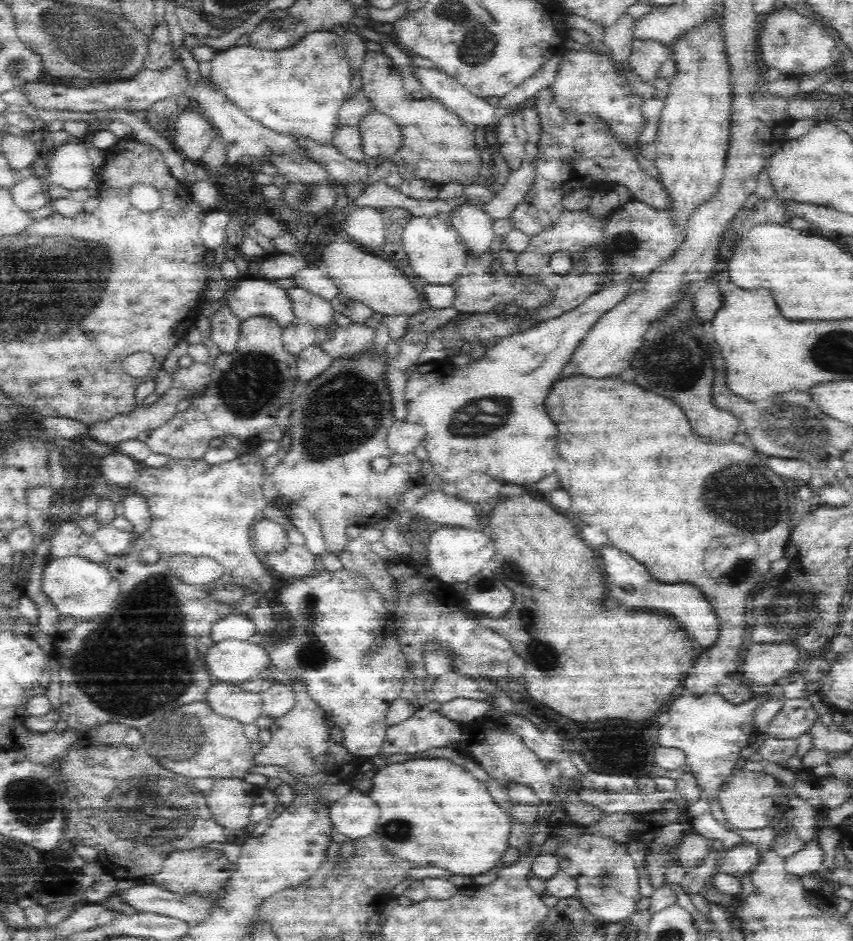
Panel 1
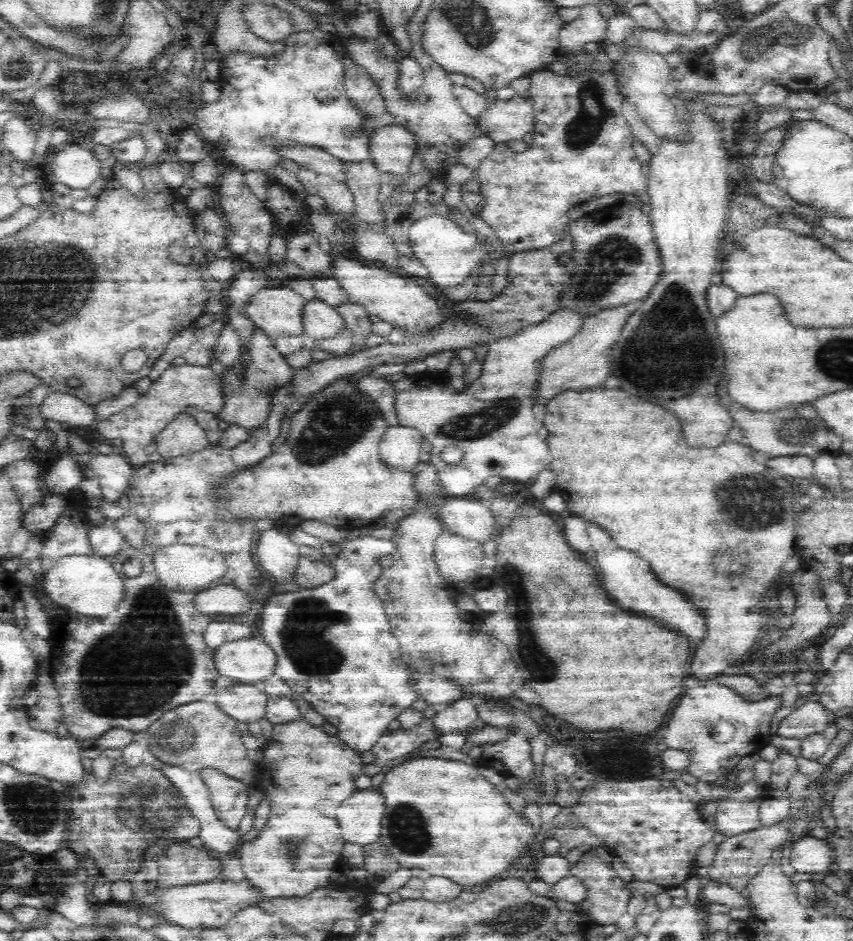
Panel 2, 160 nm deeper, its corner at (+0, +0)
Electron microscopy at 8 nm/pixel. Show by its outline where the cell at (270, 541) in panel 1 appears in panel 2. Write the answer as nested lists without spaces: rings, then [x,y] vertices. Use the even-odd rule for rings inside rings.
[[[276,527],[260,532],[260,538],[254,545],[260,566],[268,576],[274,577],[280,588],[293,586],[291,576],[300,556],[298,547],[288,530]]]

